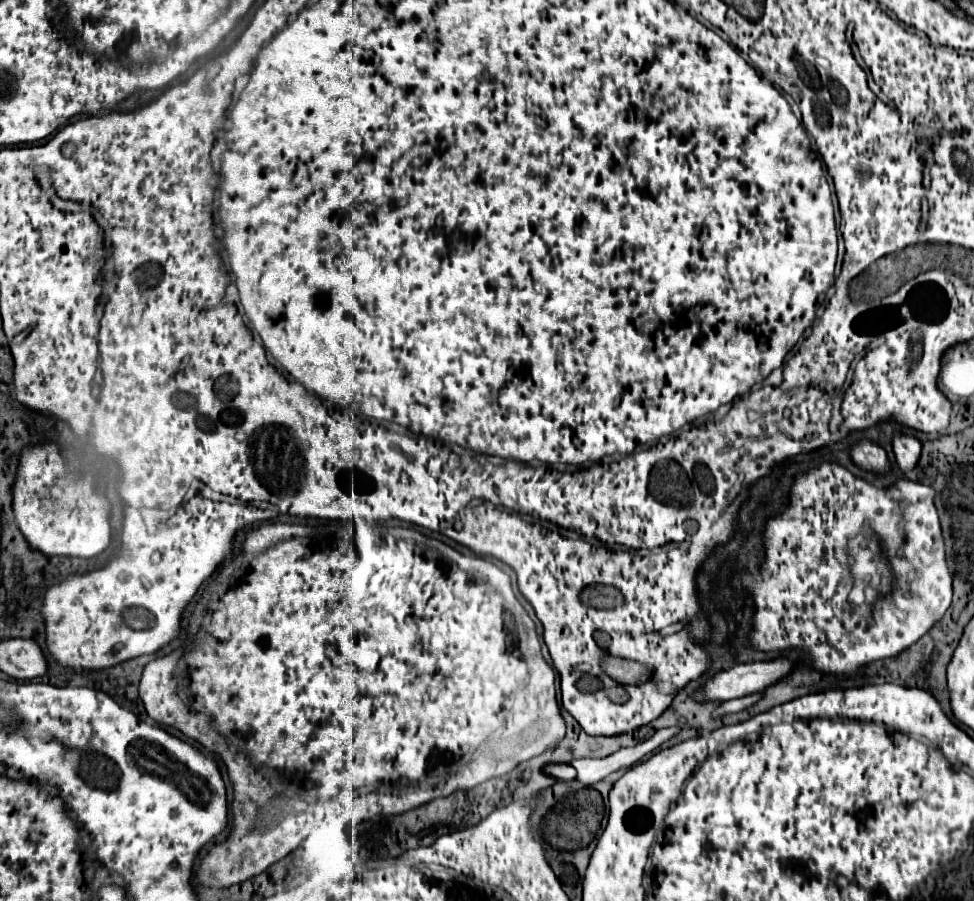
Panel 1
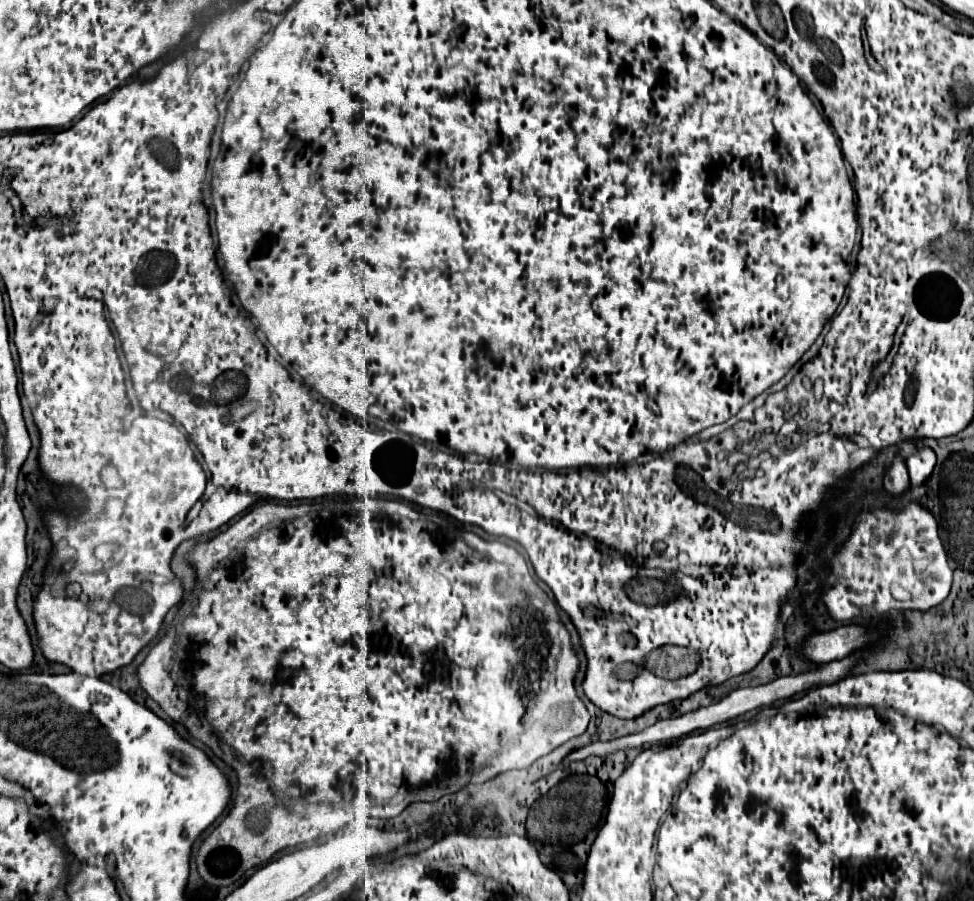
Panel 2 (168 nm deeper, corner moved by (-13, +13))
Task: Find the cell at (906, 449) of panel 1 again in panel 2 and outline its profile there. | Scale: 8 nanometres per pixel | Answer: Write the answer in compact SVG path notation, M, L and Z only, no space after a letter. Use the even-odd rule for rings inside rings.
M919 446L909 458L907 458L907 468L911 476L911 484L917 486L929 478L935 466L935 452L929 446Z

